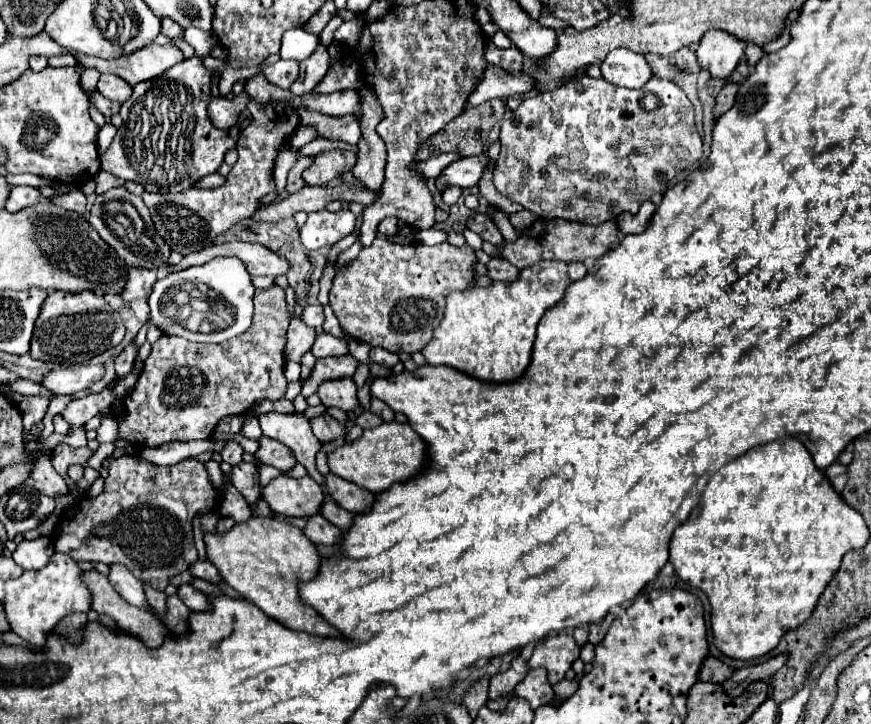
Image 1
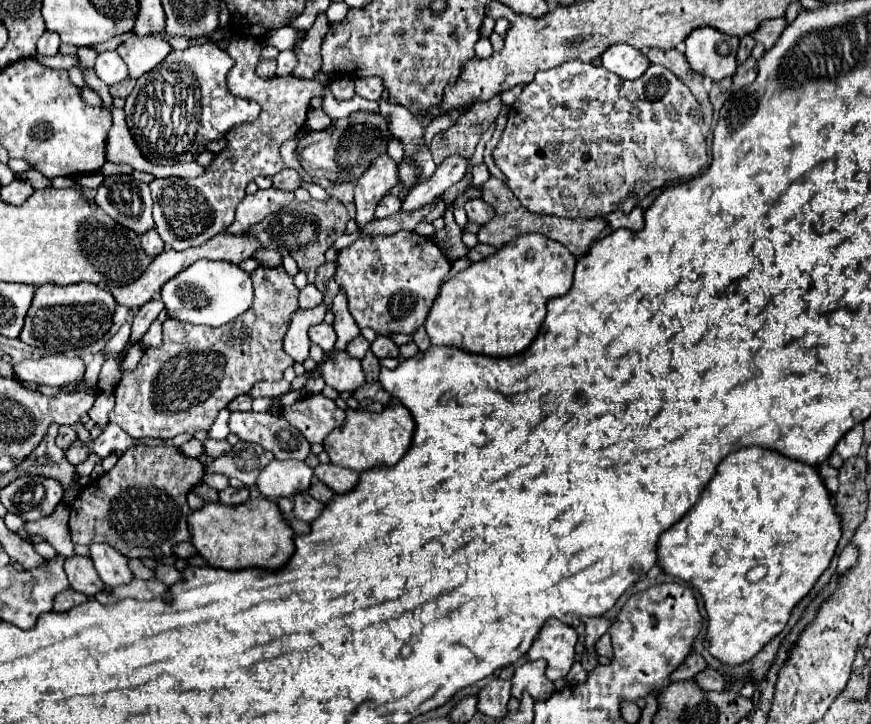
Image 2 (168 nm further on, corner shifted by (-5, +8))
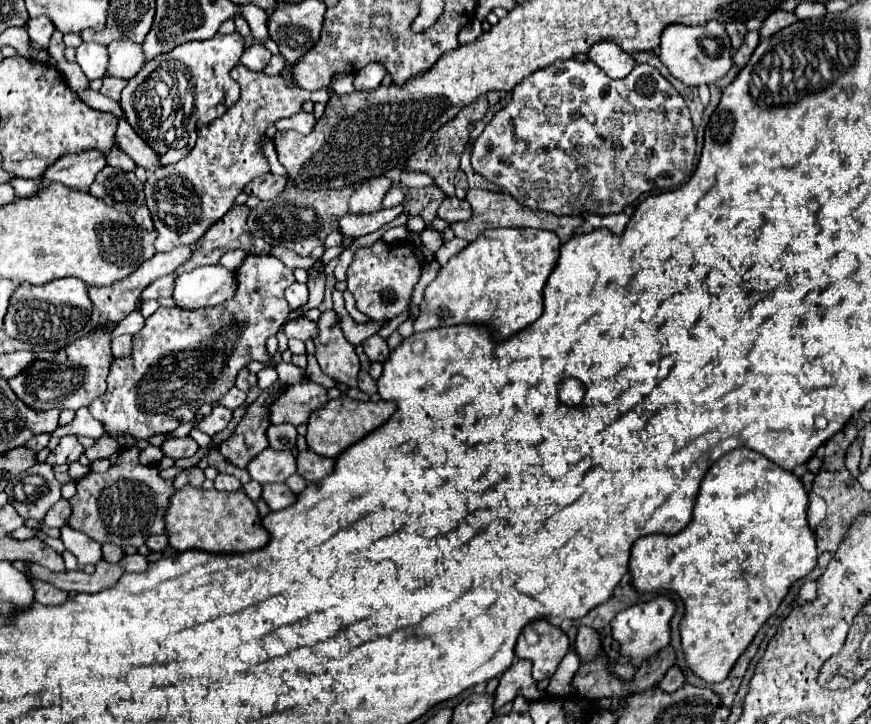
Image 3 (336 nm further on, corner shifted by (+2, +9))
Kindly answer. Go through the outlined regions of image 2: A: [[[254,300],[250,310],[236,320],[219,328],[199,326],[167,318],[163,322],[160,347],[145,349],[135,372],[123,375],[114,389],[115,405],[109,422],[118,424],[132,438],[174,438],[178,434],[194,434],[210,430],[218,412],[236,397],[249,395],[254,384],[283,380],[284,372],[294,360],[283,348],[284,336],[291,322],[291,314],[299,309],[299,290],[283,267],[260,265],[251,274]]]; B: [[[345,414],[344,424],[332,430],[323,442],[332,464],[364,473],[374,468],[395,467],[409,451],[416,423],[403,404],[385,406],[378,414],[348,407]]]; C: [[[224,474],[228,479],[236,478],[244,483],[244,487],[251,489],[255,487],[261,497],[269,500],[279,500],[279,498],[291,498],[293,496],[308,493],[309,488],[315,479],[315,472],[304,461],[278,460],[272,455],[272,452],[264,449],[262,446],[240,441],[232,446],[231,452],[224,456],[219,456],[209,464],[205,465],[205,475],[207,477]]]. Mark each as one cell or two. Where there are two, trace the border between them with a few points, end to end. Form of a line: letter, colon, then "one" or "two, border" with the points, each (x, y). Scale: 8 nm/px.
A: one
B: one
C: two, border (275, 459), (257, 475), (255, 486)

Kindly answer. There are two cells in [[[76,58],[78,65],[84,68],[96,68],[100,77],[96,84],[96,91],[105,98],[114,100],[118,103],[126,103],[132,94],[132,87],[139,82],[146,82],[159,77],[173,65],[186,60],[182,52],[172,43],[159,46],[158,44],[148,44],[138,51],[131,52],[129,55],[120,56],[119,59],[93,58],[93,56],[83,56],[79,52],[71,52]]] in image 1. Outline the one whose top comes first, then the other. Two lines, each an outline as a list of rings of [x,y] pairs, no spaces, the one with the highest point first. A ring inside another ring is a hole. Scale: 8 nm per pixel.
[[[173,43],[164,46],[148,44],[147,47],[120,56],[119,59],[93,58],[93,56],[83,56],[79,52],[71,54],[76,58],[78,65],[84,68],[96,68],[99,73],[115,74],[131,87],[139,82],[159,77],[173,65],[186,60]]]
[[[100,73],[96,91],[110,100],[126,103],[131,97],[132,87],[115,74]]]

